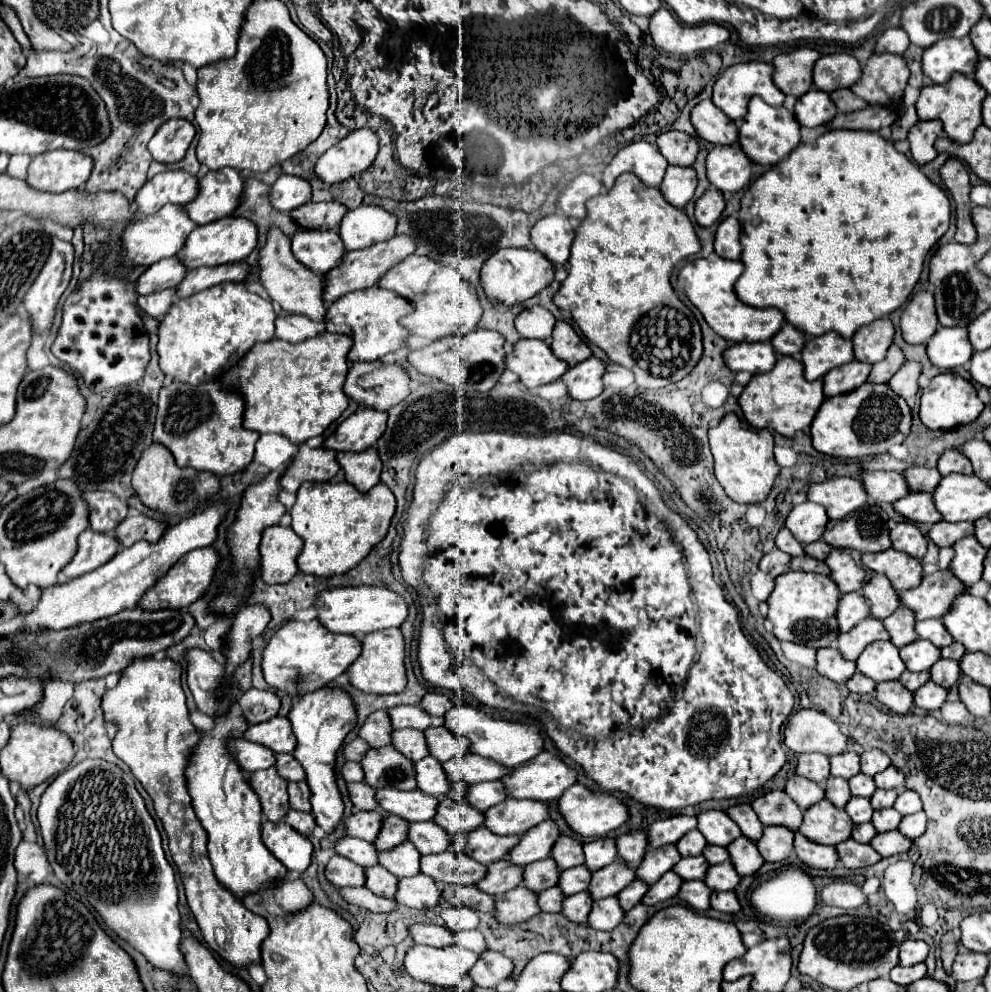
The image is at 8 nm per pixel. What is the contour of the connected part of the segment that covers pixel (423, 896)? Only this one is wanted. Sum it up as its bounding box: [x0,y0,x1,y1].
[396,874,440,908]

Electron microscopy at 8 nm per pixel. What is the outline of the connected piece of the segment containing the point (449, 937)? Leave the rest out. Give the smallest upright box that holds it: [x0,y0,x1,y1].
[410,924,454,948]

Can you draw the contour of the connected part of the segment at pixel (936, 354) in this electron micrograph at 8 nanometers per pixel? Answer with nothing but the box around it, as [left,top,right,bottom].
[926,328,972,370]

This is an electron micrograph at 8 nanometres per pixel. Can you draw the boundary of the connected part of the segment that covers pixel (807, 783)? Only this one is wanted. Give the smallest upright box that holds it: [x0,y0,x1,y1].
[786,776,824,810]

